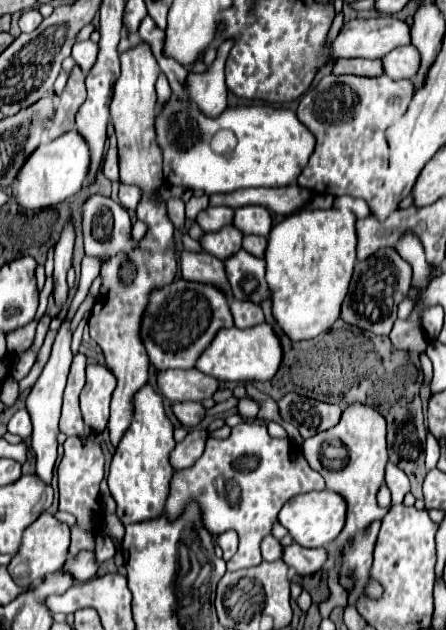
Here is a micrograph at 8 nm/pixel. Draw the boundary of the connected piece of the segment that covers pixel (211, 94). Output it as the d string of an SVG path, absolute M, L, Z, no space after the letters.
M231 41L219 45L217 57L207 67L207 71L189 73L189 77L185 81L185 85L189 85L189 87L185 87L189 97L209 117L217 117L227 107L227 85L225 85L223 67L225 67L225 59L229 55L231 45L233 45Z

